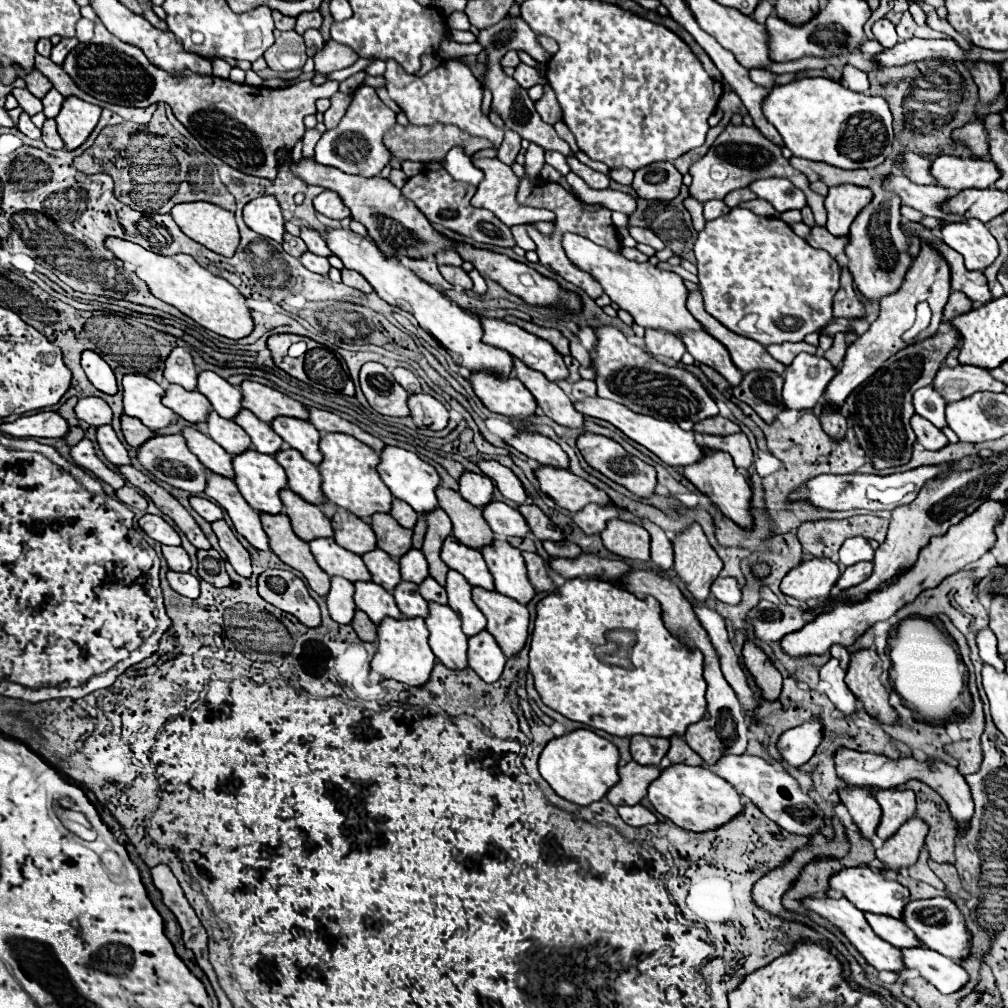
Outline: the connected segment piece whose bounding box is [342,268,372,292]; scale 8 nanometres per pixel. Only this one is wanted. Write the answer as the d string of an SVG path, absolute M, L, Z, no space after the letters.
M342 268L342 282L352 286L352 288L358 288L362 292L372 292L372 286L354 270L348 270L348 268Z

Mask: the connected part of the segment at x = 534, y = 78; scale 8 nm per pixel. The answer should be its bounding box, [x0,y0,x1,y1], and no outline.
[514,62,540,88]

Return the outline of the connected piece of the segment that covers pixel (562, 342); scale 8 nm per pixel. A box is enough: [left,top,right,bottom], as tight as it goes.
[504,315,570,356]

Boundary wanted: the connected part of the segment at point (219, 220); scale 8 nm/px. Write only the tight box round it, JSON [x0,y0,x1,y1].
[172,202,238,256]

